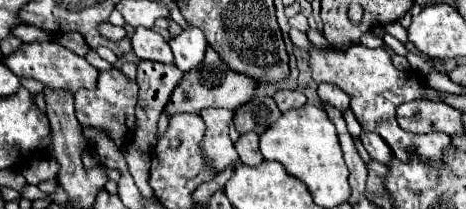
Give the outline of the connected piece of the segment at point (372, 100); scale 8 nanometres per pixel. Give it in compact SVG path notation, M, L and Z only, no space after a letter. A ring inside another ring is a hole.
M352 45L344 51L334 51L334 49L320 51L312 47L310 49L310 69L312 69L312 77L316 83L334 83L352 99L350 109L356 113L356 119L362 125L362 129L378 133L390 145L390 149L394 151L398 159L410 161L408 147L414 145L418 149L418 155L434 163L442 157L442 149L450 145L450 137L446 133L414 135L414 133L400 129L396 121L396 107L406 101L422 99L424 83L420 83L420 75L414 71L404 71L404 73L398 71L392 65L390 53L386 49L382 47L368 49L364 45Z

